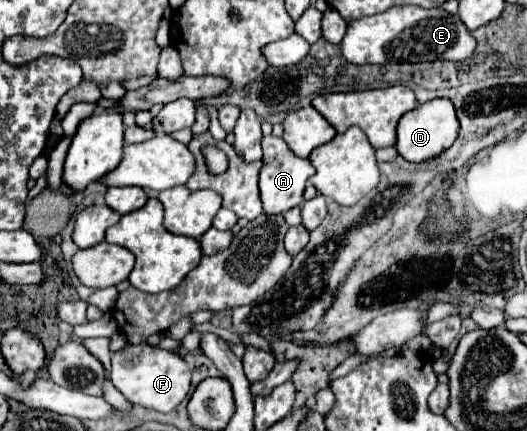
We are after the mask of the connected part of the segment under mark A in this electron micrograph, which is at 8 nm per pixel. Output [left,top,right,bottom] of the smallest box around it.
[260,135,314,215]

